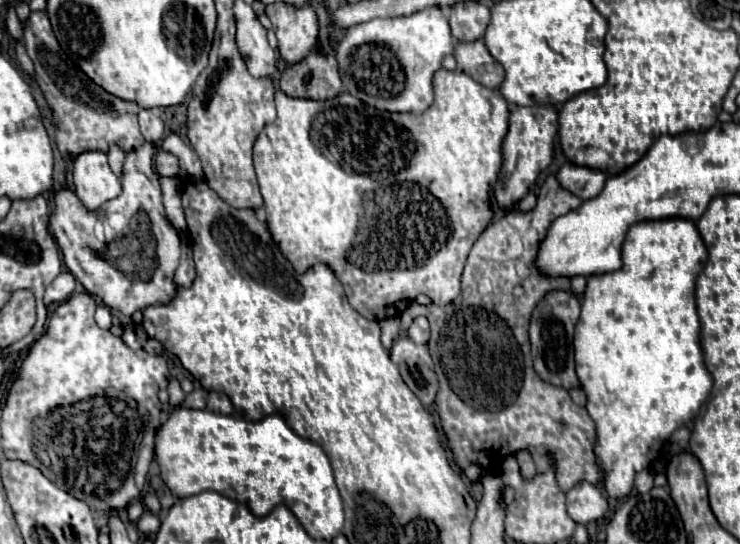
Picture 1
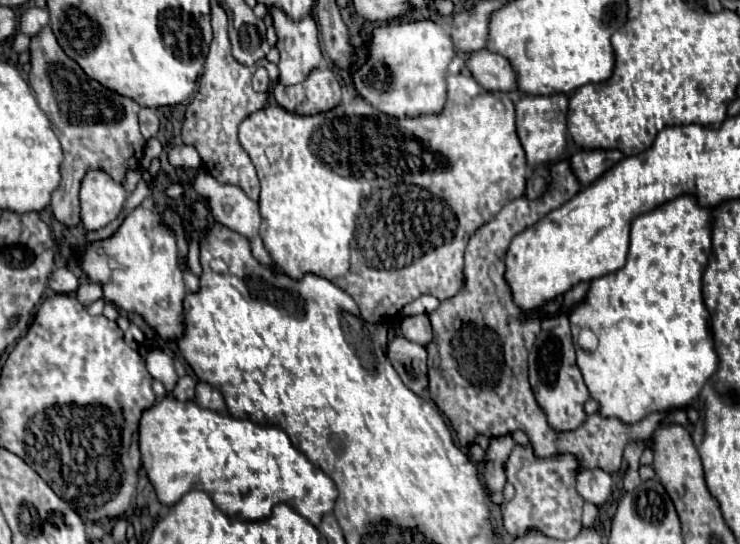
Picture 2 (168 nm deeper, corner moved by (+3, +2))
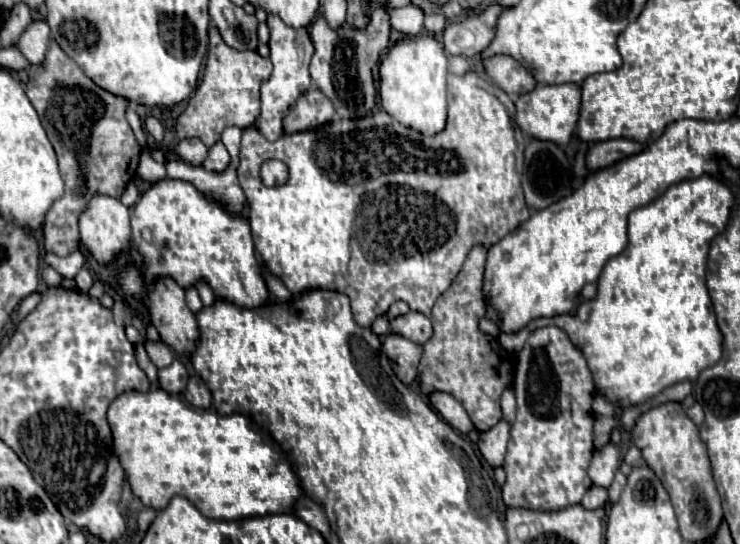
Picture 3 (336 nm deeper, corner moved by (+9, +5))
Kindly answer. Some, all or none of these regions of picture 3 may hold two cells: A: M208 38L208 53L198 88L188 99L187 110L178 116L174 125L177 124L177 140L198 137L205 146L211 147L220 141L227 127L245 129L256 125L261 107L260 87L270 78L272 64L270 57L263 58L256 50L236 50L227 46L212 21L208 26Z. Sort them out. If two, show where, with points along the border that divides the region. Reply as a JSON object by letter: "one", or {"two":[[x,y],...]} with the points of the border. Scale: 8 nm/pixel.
{"A":"one"}

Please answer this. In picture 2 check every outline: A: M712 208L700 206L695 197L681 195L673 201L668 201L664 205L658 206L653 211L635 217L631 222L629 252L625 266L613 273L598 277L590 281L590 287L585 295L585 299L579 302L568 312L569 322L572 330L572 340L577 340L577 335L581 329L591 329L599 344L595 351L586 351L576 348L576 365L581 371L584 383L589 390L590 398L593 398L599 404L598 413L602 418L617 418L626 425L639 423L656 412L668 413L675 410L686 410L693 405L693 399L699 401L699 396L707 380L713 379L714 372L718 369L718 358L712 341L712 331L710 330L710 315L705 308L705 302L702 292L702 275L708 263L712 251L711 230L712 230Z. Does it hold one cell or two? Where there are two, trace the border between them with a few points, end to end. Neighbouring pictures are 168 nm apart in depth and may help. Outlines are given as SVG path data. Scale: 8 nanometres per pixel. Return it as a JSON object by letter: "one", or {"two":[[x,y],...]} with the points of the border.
{"A":"one"}

